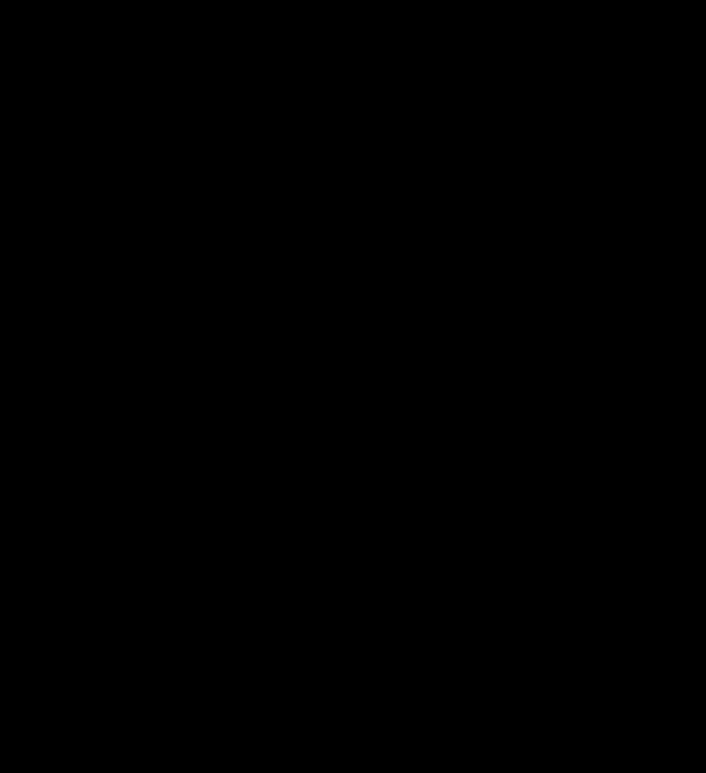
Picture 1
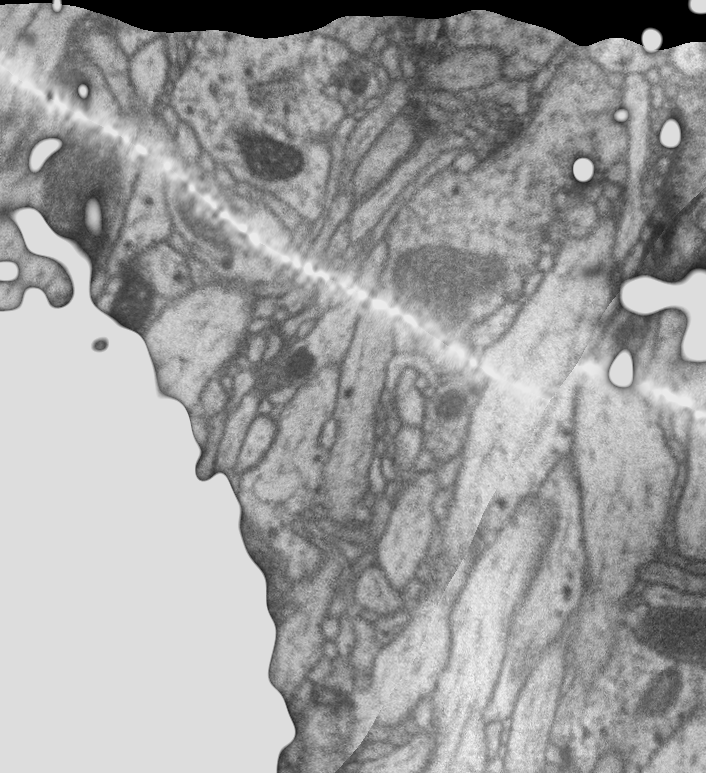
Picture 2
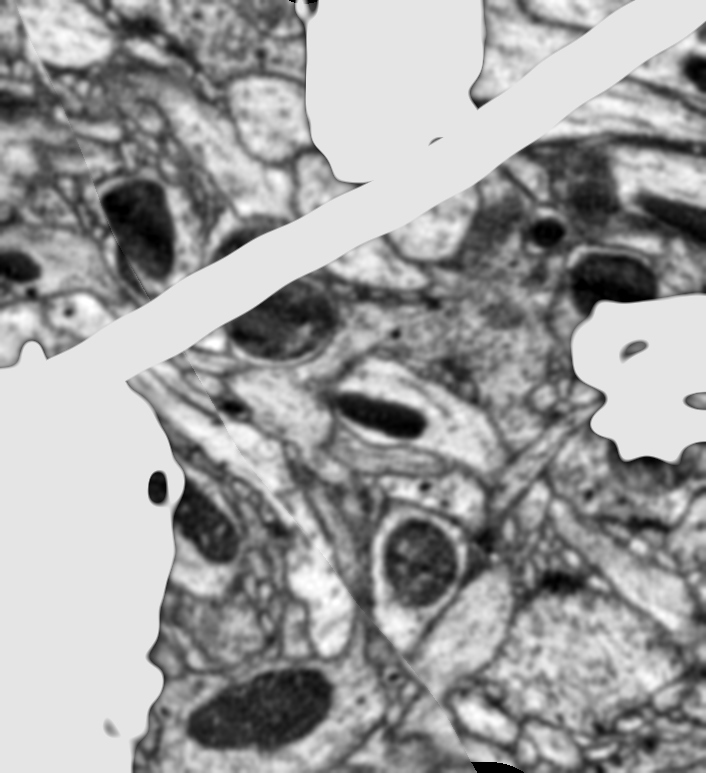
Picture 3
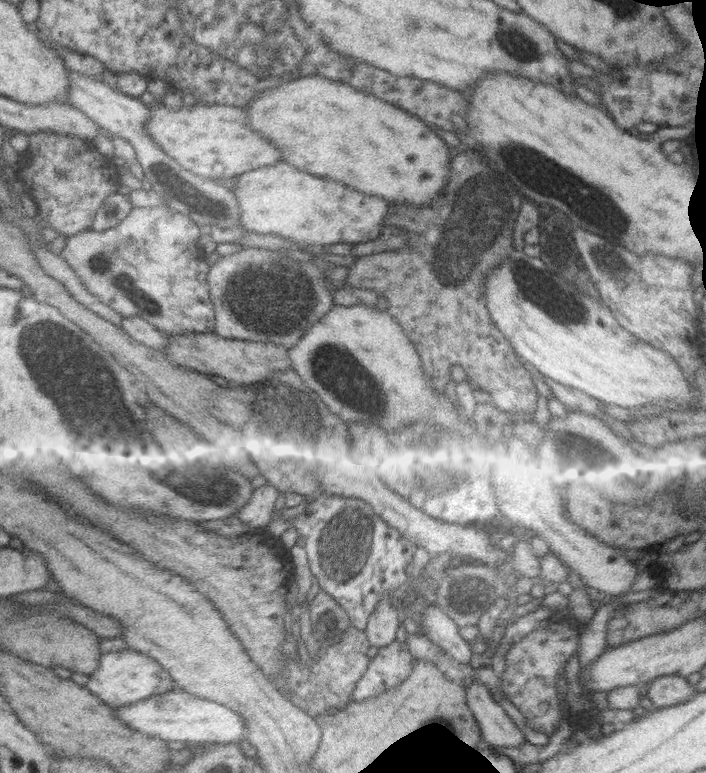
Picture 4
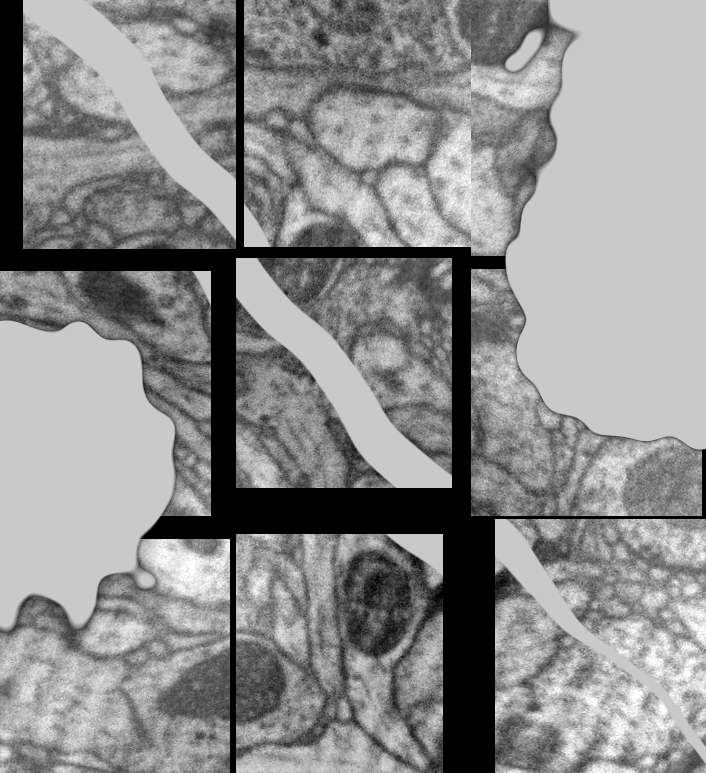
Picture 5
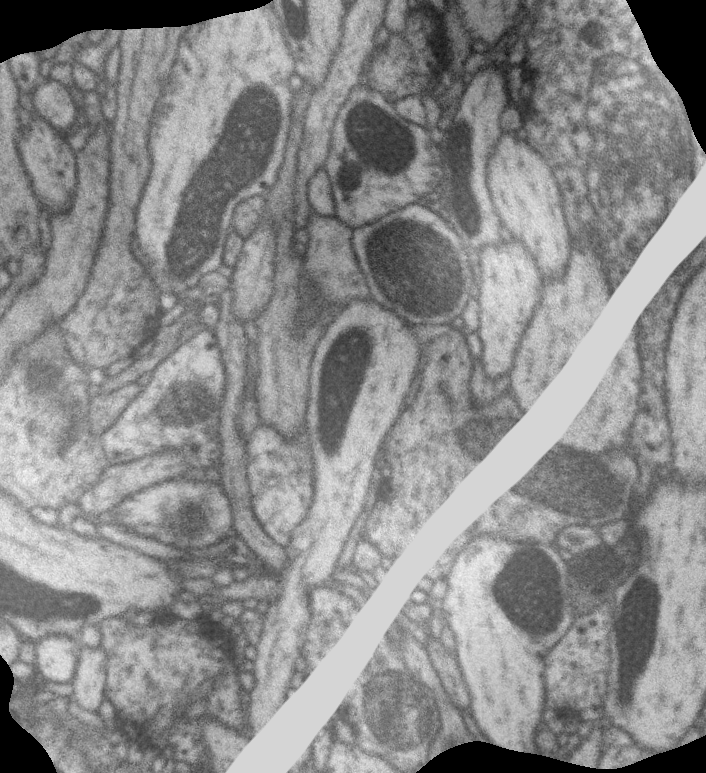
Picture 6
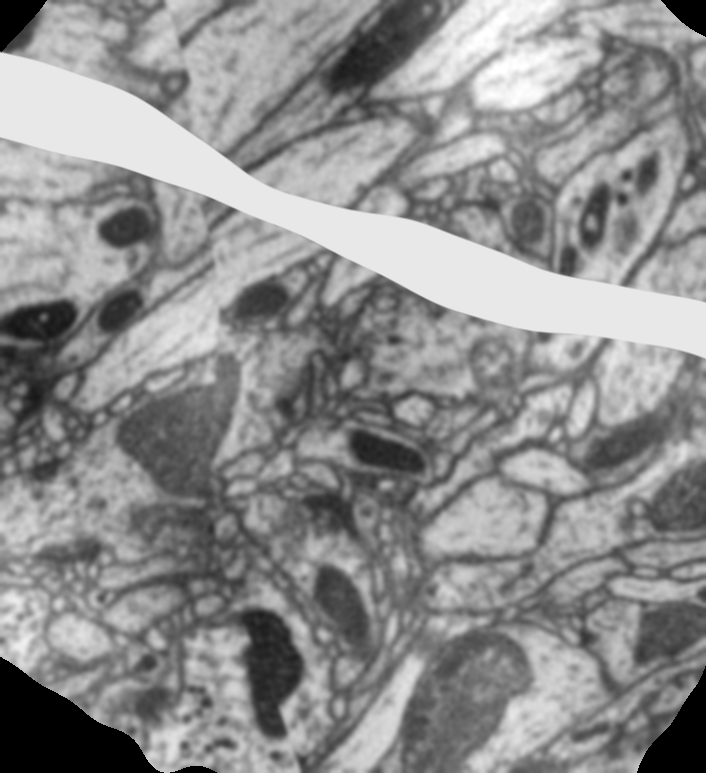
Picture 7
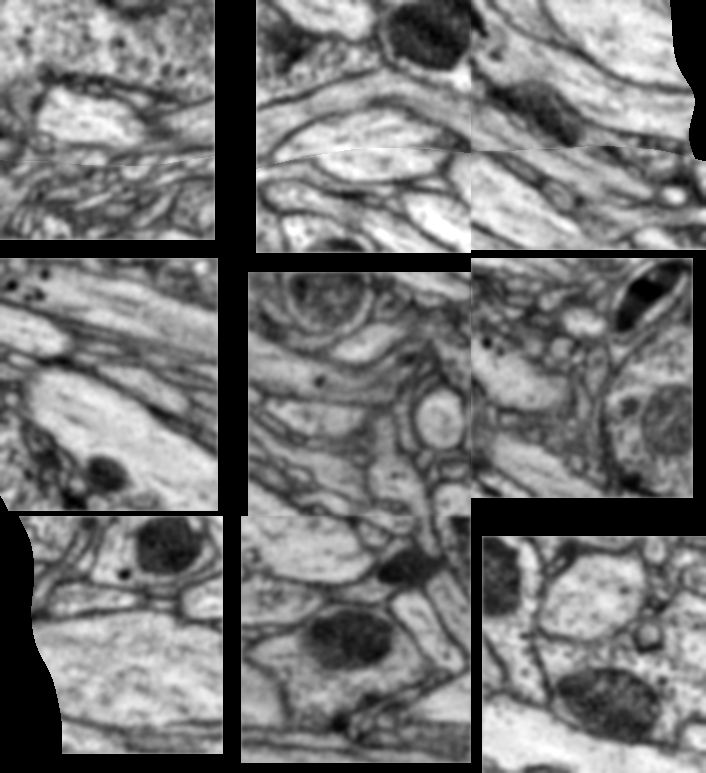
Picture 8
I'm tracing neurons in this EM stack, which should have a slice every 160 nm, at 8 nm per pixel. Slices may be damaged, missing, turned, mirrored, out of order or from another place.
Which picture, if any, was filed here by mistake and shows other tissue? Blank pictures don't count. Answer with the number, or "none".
none

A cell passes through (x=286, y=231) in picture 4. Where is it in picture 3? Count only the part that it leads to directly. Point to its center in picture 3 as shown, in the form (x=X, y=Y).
(x=326, y=192)

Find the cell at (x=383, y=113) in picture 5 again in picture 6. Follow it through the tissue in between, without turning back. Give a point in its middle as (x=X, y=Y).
(x=523, y=187)

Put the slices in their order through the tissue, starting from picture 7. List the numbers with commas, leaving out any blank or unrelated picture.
7, 2, 8, 5, 3, 6, 4

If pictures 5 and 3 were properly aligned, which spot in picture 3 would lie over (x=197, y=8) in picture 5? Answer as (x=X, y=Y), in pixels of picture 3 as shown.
(x=131, y=0)

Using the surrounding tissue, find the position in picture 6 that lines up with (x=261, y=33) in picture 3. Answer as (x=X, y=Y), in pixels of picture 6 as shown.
(x=588, y=188)

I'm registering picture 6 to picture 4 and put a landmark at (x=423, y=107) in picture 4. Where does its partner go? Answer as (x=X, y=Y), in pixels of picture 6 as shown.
(x=647, y=391)

